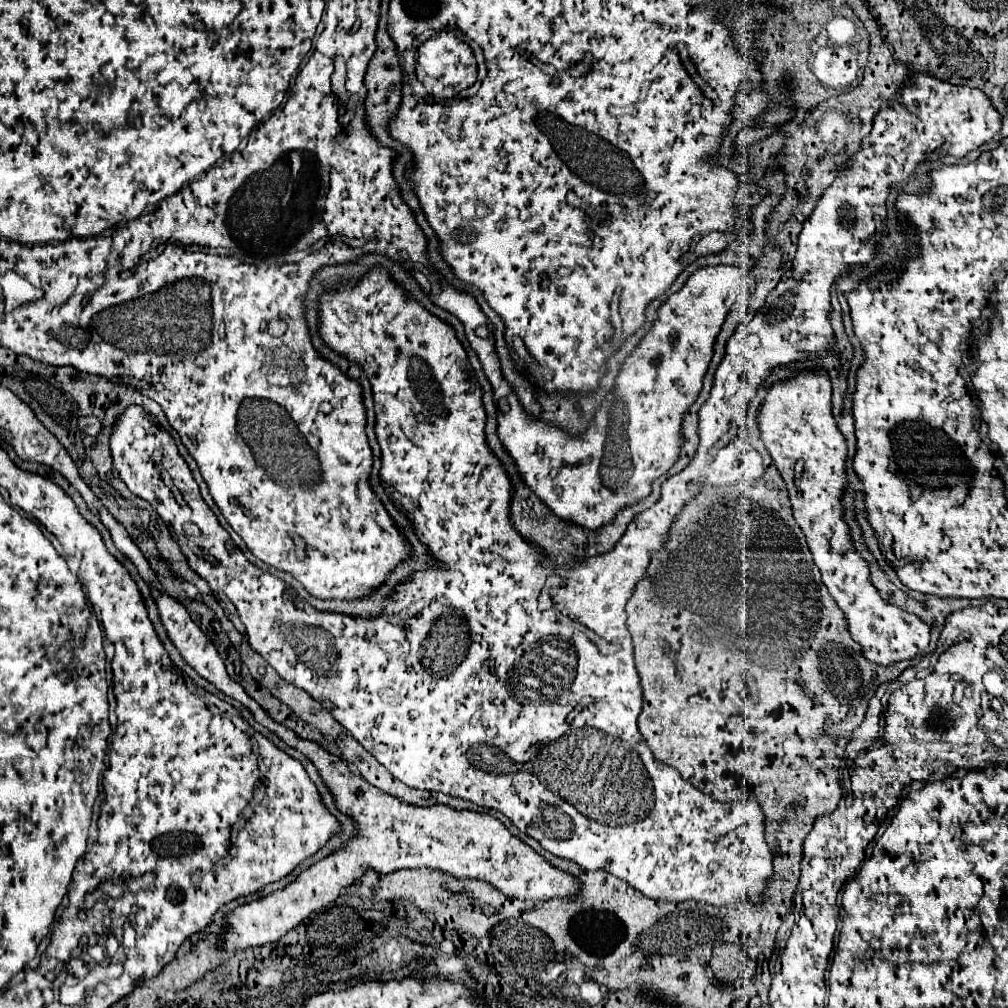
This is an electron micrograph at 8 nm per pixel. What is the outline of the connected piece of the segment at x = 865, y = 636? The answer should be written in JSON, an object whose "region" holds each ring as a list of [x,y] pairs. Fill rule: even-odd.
{"region":[[[819,366],[807,368],[795,372],[795,376],[785,382],[771,384],[757,410],[757,426],[775,468],[785,480],[793,516],[823,574],[823,584],[843,610],[847,630],[861,646],[861,654],[879,666],[911,660],[921,654],[929,644],[929,626],[915,614],[887,604],[879,596],[877,588],[869,582],[867,562],[853,548],[849,528],[843,522],[841,494],[847,484],[847,446],[831,414],[831,382],[827,370]]]}

